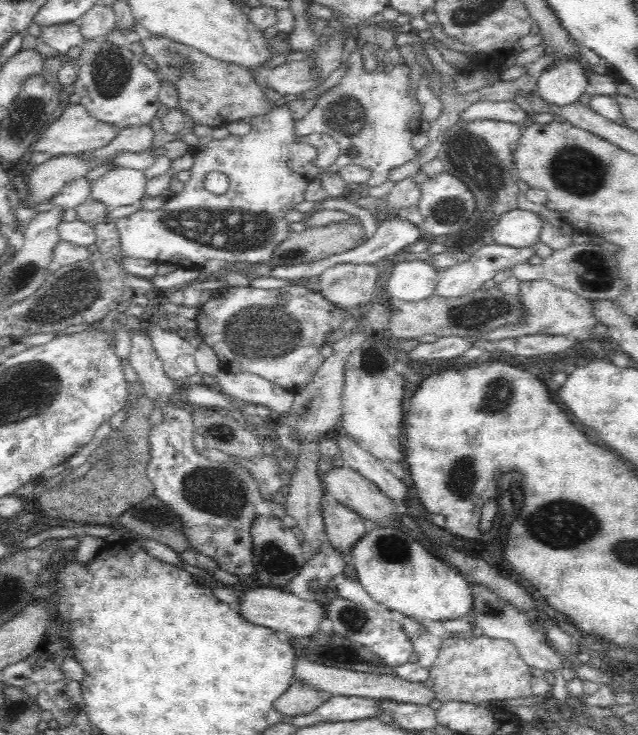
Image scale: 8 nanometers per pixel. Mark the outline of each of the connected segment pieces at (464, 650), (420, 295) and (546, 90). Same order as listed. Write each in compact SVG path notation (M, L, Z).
M475 632L470 635L453 635L443 639L438 658L429 672L434 683L435 700L484 704L493 700L524 700L533 697L531 692L530 667L520 657L513 642L490 638Z
M401 257L392 267L390 277L386 280L389 298L404 302L416 302L432 296L438 284L438 272L433 265L420 258L404 261Z
M557 59L538 79L536 92L542 101L563 107L579 101L588 83L582 67L576 61Z

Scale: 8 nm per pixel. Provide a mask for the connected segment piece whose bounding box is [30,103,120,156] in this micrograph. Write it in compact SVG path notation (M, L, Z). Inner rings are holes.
M68 103L62 114L48 124L40 134L40 138L32 144L30 151L48 152L51 156L62 156L62 154L81 154L101 149L110 144L114 137L120 132L117 126L108 122L100 122L97 118L90 116L80 103Z

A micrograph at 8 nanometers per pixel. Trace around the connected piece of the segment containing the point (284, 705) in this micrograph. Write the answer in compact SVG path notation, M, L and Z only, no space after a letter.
M293 681L285 694L278 697L273 704L275 710L282 718L290 718L307 713L314 713L320 704L328 701L331 695L326 692L318 692L303 686L300 682Z

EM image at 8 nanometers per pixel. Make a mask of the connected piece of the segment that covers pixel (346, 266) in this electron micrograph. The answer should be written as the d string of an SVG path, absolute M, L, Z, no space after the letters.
M340 262L316 279L321 294L339 309L358 308L375 299L378 268L371 264Z

